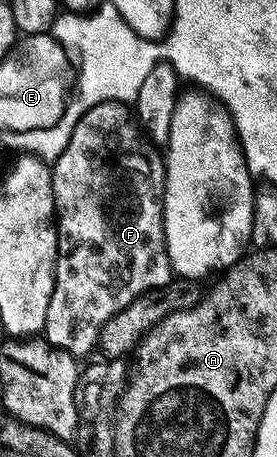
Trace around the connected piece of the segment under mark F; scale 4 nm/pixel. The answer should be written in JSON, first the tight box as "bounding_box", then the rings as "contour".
{"bounding_box":[42,100,174,358],"contour":[[[111,100],[94,106],[82,117],[66,150],[62,150],[51,170],[56,203],[54,223],[58,229],[56,288],[50,294],[50,310],[46,310],[42,336],[52,347],[83,358],[92,347],[99,345],[100,330],[114,314],[130,306],[139,296],[164,290],[160,288],[174,280],[164,237],[166,164],[142,131],[129,105]]]}

